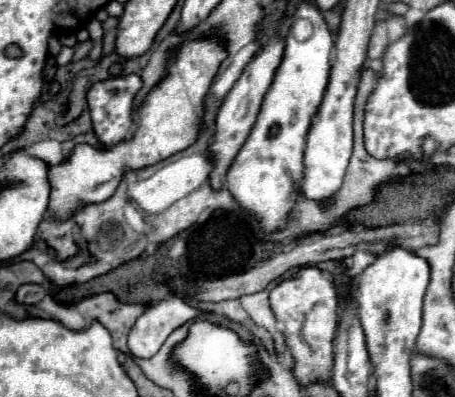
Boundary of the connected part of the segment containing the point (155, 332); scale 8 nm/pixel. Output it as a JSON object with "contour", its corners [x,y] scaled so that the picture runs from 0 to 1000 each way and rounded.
{"contour":[[[376,748],[332,763],[284,834],[279,874],[292,899],[336,899],[380,829],[433,798],[433,778],[407,753]]]}

